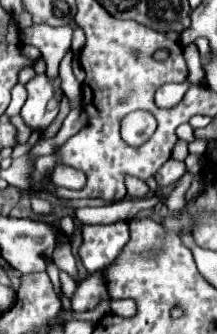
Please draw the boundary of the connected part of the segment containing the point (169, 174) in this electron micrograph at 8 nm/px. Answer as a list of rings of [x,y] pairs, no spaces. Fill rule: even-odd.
[[[168,158],[168,162],[156,172],[156,180],[158,180],[158,186],[162,188],[162,186],[168,186],[168,184],[176,182],[184,174],[186,174],[186,164],[178,162],[174,158]]]

